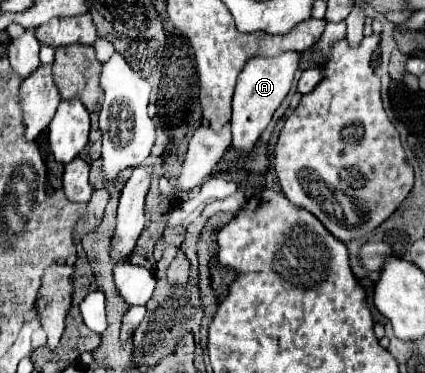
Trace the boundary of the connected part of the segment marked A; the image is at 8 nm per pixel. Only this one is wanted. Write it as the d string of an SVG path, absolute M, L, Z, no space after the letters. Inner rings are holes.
M289 51L281 53L277 57L253 57L245 67L241 69L241 77L237 79L235 95L233 95L233 119L231 119L231 129L233 129L233 147L237 151L249 153L257 139L261 137L263 129L271 121L275 109L281 105L285 95L291 89L293 83L293 73L299 67L299 53Z

